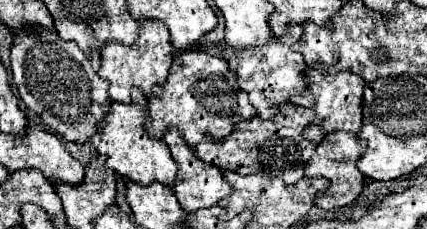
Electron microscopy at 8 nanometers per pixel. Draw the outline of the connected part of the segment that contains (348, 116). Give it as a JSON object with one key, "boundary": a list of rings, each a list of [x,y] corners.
{"boundary":[[[307,68],[305,74],[309,76],[309,82],[307,82],[307,90],[305,94],[301,96],[295,96],[291,98],[293,104],[301,104],[305,108],[313,108],[315,112],[315,122],[303,130],[303,134],[311,132],[313,128],[323,128],[327,132],[339,132],[339,130],[345,130],[345,132],[353,132],[357,134],[361,130],[361,120],[363,120],[363,86],[365,86],[365,80],[349,70],[343,70],[339,74],[323,74],[319,70],[311,70]]]}

